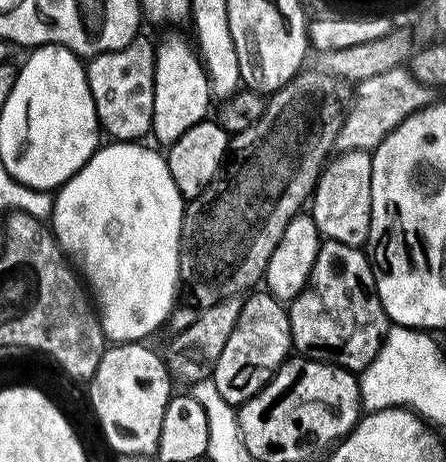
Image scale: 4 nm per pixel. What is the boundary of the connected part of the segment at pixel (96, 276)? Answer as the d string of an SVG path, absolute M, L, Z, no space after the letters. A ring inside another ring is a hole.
M113 140L108 144L112 145L107 145L107 143L101 144L99 148L97 148L95 155L93 155L68 182L55 190L52 212L50 214L50 229L61 249L63 249L65 254L78 266L79 272L82 274L83 280L86 282L87 288L94 298L94 309L98 314L100 329L103 331L105 338L112 343L136 343L136 333L143 333L144 335L144 329L148 329L148 325L152 325L152 321L158 321L163 326L165 322L169 320L168 312L172 309L172 296L175 295L176 297L178 293L178 281L175 276L173 276L173 278L167 277L164 272L166 272L167 269L171 269L172 271L177 268L177 254L175 252L167 253L164 249L172 249L172 251L179 250L180 232L182 231L182 223L184 222L186 198L178 191L178 187L174 183L174 179L168 170L168 162L161 154L159 157L154 150L147 149L146 146L140 145L144 143ZM120 273L124 273L124 281L128 284L125 289L116 282L120 277Z

